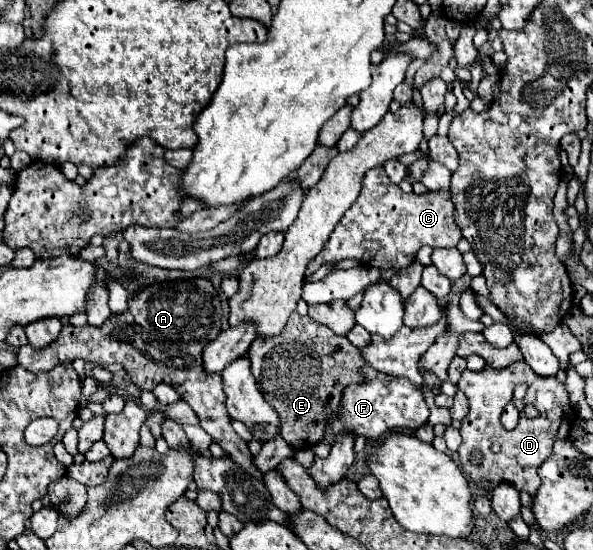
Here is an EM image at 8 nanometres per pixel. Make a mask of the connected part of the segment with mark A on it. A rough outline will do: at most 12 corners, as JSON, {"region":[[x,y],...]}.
{"region":[[208,279],[146,287],[100,327],[66,325],[26,371],[120,363],[172,385],[200,427],[262,479],[202,349],[228,327]]}

